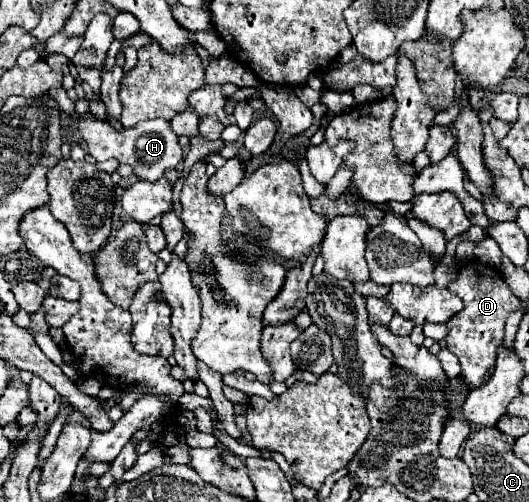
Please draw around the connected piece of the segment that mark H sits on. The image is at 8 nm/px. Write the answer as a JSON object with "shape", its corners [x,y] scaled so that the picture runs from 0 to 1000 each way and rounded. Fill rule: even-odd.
{"shape":[[[159,229],[159,233],[151,233],[147,257],[151,257],[155,277],[166,289],[166,305],[181,321],[219,317],[223,325],[238,325],[253,337],[253,349],[261,349],[265,357],[284,361],[284,365],[310,353],[314,337],[336,337],[336,329],[344,329],[344,321],[348,321],[348,305],[336,289],[336,273],[325,265],[321,245],[310,237],[268,241],[246,257],[223,261],[204,241],[189,241],[174,229]]]}

